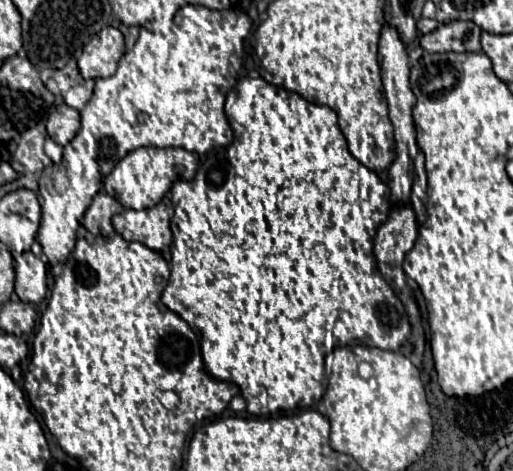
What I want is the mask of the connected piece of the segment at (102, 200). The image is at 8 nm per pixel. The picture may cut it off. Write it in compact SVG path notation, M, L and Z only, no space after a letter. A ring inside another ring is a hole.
M99 191L89 209L85 211L81 225L93 235L109 235L113 231L111 217L119 211L123 211L123 207L117 203L117 199L113 199L105 191Z

